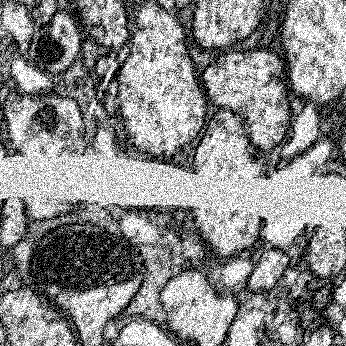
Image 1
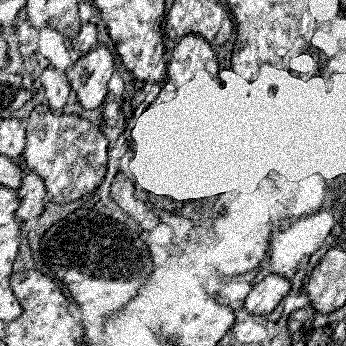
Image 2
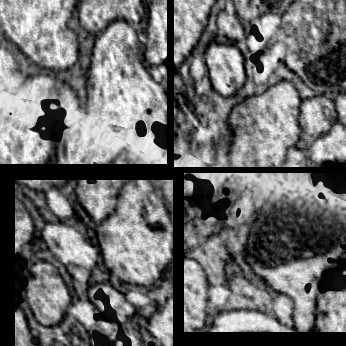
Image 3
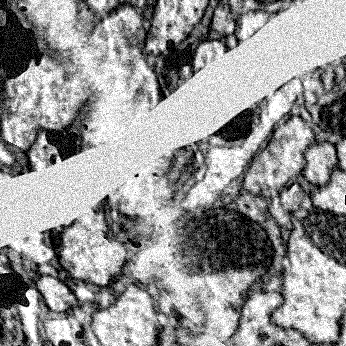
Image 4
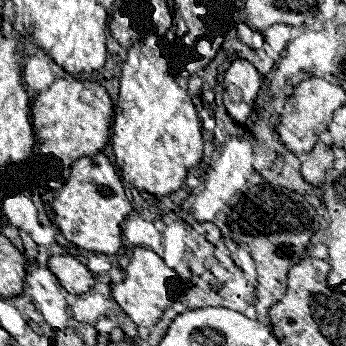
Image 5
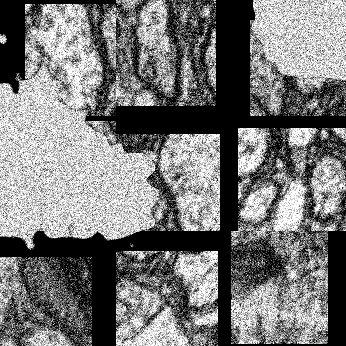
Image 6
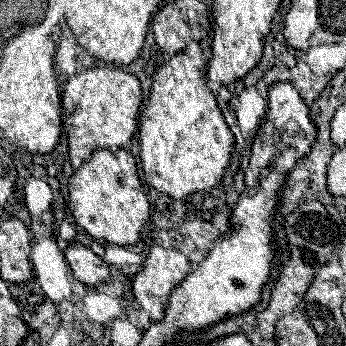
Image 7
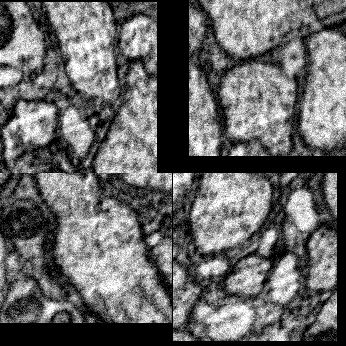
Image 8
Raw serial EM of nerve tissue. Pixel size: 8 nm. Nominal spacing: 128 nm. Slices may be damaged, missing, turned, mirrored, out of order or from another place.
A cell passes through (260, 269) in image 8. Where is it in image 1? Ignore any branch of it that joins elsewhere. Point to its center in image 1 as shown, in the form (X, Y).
(271, 264)

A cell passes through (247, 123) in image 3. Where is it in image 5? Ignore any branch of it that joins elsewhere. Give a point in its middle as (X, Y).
(309, 110)

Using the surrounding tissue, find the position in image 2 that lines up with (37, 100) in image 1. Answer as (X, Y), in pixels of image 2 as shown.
(66, 130)

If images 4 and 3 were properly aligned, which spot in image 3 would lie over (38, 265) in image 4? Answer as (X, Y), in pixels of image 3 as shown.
(88, 269)

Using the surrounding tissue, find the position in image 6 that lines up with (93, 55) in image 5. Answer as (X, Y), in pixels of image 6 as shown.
(194, 226)

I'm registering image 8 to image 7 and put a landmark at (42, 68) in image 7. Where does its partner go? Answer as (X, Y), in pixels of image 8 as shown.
(322, 64)

